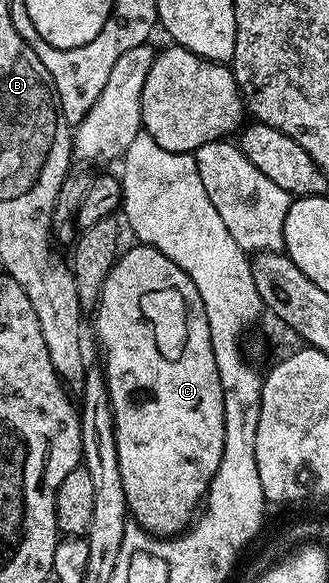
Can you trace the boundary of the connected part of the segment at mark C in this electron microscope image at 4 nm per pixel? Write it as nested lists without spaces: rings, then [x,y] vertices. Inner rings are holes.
[[[134,245],[131,251],[123,250],[119,254],[114,268],[108,273],[102,286],[102,297],[98,300],[92,318],[94,331],[98,334],[98,343],[106,354],[106,367],[104,366],[106,388],[110,394],[110,408],[114,414],[116,457],[120,461],[120,481],[124,481],[124,497],[129,514],[133,522],[143,527],[150,535],[159,537],[181,535],[195,522],[196,512],[207,498],[210,482],[214,480],[214,474],[220,469],[220,461],[224,457],[224,393],[220,389],[220,373],[216,373],[216,357],[212,353],[212,337],[208,333],[208,317],[204,313],[204,301],[200,301],[196,285],[192,285],[188,273],[184,273],[180,265],[164,257],[164,253],[160,253],[155,247]]]

